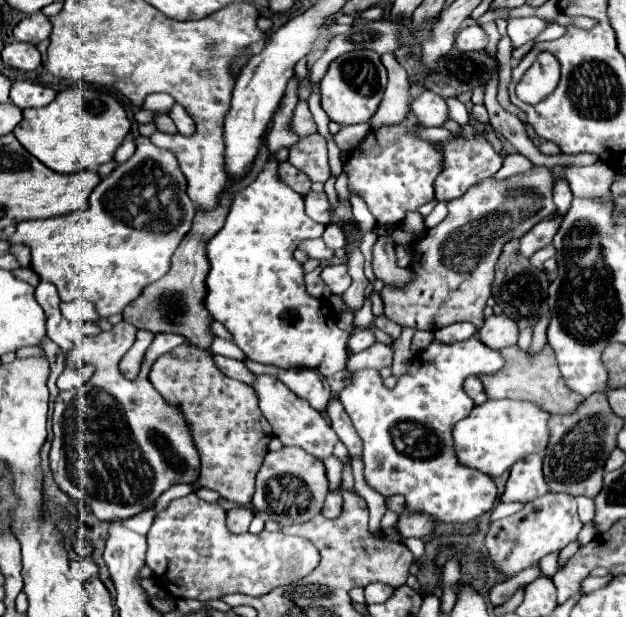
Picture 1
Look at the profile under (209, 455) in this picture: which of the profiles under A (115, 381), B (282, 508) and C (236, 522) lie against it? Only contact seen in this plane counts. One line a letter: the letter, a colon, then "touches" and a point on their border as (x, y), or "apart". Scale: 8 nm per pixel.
A: touches (177, 406)
B: touches (254, 479)
C: touches (241, 505)

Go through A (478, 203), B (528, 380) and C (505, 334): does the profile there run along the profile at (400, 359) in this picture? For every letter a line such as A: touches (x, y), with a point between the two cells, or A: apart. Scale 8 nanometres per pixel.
A: touches (409, 326)
B: apart
C: apart

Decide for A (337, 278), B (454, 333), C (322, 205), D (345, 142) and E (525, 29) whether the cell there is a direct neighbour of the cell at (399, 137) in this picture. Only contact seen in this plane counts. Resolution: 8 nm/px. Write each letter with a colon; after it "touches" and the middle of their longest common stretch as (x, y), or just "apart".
A: apart
B: apart
C: apart
D: touches (360, 140)
E: apart

